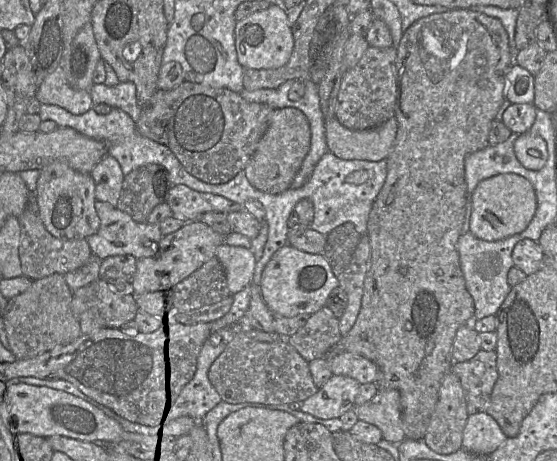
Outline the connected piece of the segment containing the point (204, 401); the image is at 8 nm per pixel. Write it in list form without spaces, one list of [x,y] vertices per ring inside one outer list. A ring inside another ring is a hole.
[[[209,340],[204,344],[199,359],[198,359],[198,367],[197,372],[193,381],[190,384],[190,389],[187,395],[187,398],[183,404],[183,406],[168,420],[164,423],[156,426],[144,426],[141,424],[130,422],[117,414],[115,414],[109,408],[100,405],[99,403],[95,402],[91,398],[85,396],[79,389],[77,389],[73,384],[67,382],[65,380],[44,380],[38,378],[27,378],[25,382],[32,385],[38,386],[46,386],[56,390],[67,392],[71,395],[74,395],[78,398],[85,400],[86,402],[92,404],[93,406],[100,409],[104,414],[109,416],[110,418],[114,419],[115,421],[119,422],[124,431],[129,433],[135,434],[142,434],[142,435],[149,435],[149,436],[156,436],[156,437],[168,437],[170,435],[174,435],[175,433],[179,432],[182,428],[191,428],[196,427],[199,425],[203,425],[204,427],[204,419],[207,414],[212,411],[215,407],[217,407],[221,402],[223,402],[221,395],[216,391],[215,387],[209,380],[209,372],[210,368],[216,359],[225,351],[227,344],[220,344],[218,346],[213,346]]]

